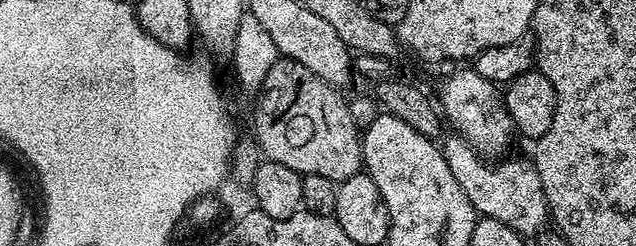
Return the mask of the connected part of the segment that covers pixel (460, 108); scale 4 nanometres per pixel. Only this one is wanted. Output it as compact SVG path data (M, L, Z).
M472 68L448 75L438 86L436 102L441 113L445 117L447 114L451 124L458 129L455 131L483 156L505 155L510 141L516 138L514 121L506 110L506 99L499 83L484 80L484 76L480 76Z

